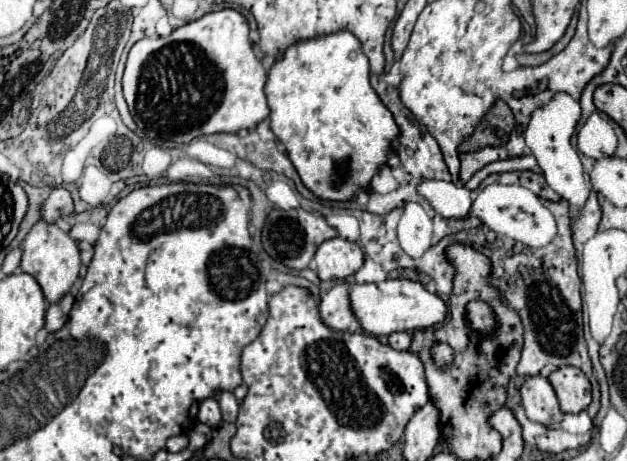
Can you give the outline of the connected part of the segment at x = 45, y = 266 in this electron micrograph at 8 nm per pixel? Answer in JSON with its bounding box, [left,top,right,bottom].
[20,219,80,303]

